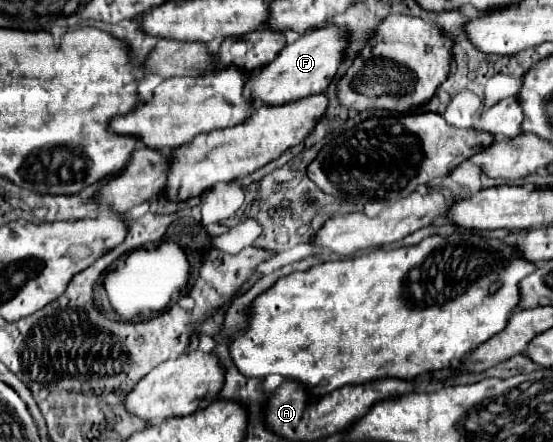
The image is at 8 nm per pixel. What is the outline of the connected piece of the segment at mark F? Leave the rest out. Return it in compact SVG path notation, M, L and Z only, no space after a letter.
M315 28L305 32L297 42L285 46L269 66L259 68L247 82L249 100L253 106L281 106L301 98L321 94L329 86L343 60L347 48L347 32L343 28Z

